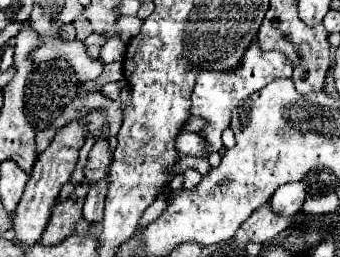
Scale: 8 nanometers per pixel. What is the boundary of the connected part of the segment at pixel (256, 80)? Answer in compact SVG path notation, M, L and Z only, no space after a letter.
M253 41L251 47L245 51L243 63L241 63L241 67L235 73L203 71L197 77L197 83L195 83L195 89L193 89L193 95L191 95L191 115L197 115L197 117L207 119L207 127L201 129L201 133L205 135L205 139L209 143L207 153L219 151L223 147L223 143L221 143L221 131L229 125L231 111L233 111L233 107L239 101L247 99L257 89L263 89L275 77L291 77L291 73L293 73L293 65L289 63L289 59L283 53L277 53L277 51L263 53L259 49L259 43L257 41Z

